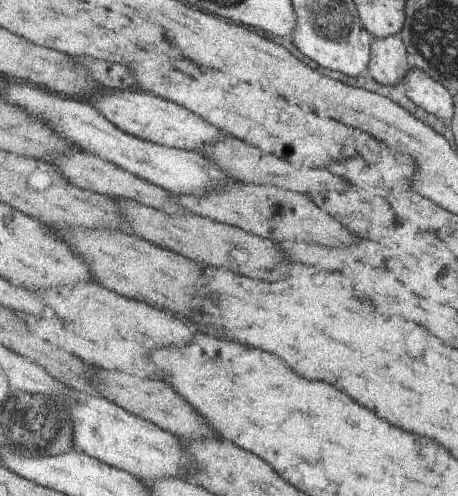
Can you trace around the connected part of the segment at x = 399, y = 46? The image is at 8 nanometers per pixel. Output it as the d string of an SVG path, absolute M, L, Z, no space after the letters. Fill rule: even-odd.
M399 33L373 42L368 72L377 82L389 86L402 82L411 66L407 47Z

